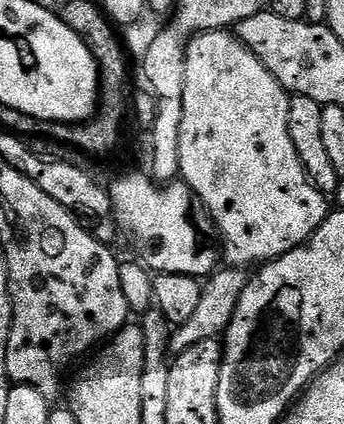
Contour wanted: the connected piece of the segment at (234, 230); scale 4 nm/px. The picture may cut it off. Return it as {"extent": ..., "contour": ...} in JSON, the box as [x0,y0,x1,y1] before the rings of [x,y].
{"extent":[180,31,328,266],"contour":[[[230,31],[216,33],[199,33],[186,47],[186,70],[184,71],[184,119],[180,123],[180,177],[190,186],[192,192],[206,205],[218,227],[221,240],[224,242],[224,257],[231,266],[257,266],[259,263],[273,261],[275,257],[282,257],[288,251],[303,245],[323,223],[328,216],[326,209],[327,194],[324,194],[311,183],[310,177],[304,171],[304,163],[300,163],[300,155],[296,155],[296,147],[292,143],[292,135],[288,135],[288,111],[290,110],[291,94],[277,79],[270,74],[268,67],[252,55],[252,51],[238,40]]]}

